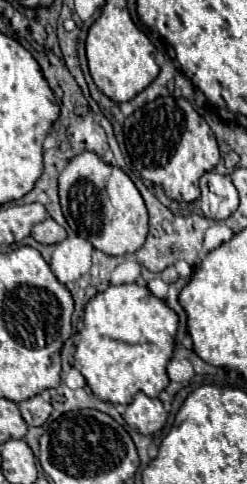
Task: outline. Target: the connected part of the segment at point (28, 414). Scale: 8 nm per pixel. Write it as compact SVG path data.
M33 396L33 398L29 398L29 400L23 400L23 402L19 404L19 410L21 410L23 420L25 420L29 426L41 426L41 424L49 418L53 406L51 406L49 402L45 402L41 396Z

